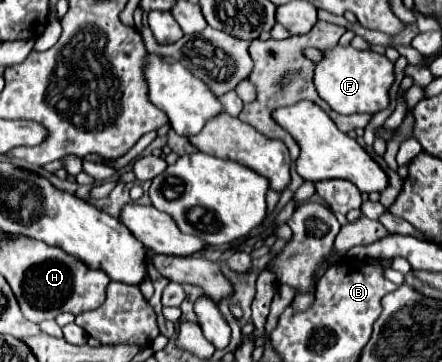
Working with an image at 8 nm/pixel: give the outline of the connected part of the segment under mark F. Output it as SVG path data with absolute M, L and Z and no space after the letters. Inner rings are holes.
M335 46L315 66L315 88L319 96L339 114L375 114L391 104L389 90L395 84L395 64L373 50L355 50L351 46Z

